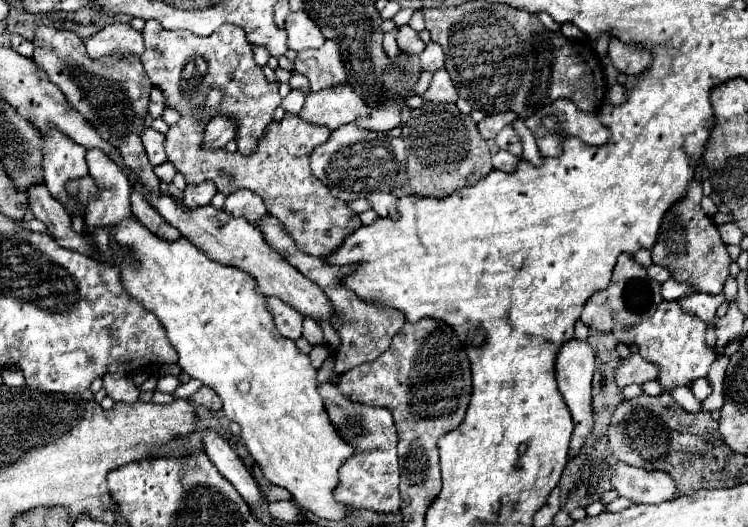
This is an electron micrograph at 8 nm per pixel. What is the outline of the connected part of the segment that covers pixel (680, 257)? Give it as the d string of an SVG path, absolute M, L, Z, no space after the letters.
M692 180L688 186L686 198L680 200L664 216L658 242L652 248L652 262L668 268L674 280L690 282L690 286L696 292L720 294L728 278L728 268L732 264L732 258L728 256L728 250L718 236L716 224L700 208L700 200L702 200L702 186L700 182Z

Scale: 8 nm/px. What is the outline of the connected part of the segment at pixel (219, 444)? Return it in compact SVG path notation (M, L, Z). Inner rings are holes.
M204 430L204 446L206 446L206 456L210 458L210 462L240 492L246 504L260 506L262 494L258 484L252 478L252 474L246 470L242 460L236 456L236 452L228 446L228 442L222 440L214 430Z

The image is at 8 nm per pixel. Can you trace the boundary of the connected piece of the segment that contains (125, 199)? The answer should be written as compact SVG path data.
M100 148L86 150L90 176L100 188L100 198L88 204L84 222L88 230L98 226L116 226L132 216L130 210L130 182L120 166Z

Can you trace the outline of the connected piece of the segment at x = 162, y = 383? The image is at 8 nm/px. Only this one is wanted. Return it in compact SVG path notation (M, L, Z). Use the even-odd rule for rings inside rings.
M166 375L159 378L156 390L162 393L173 394L179 384L180 382L177 377Z

